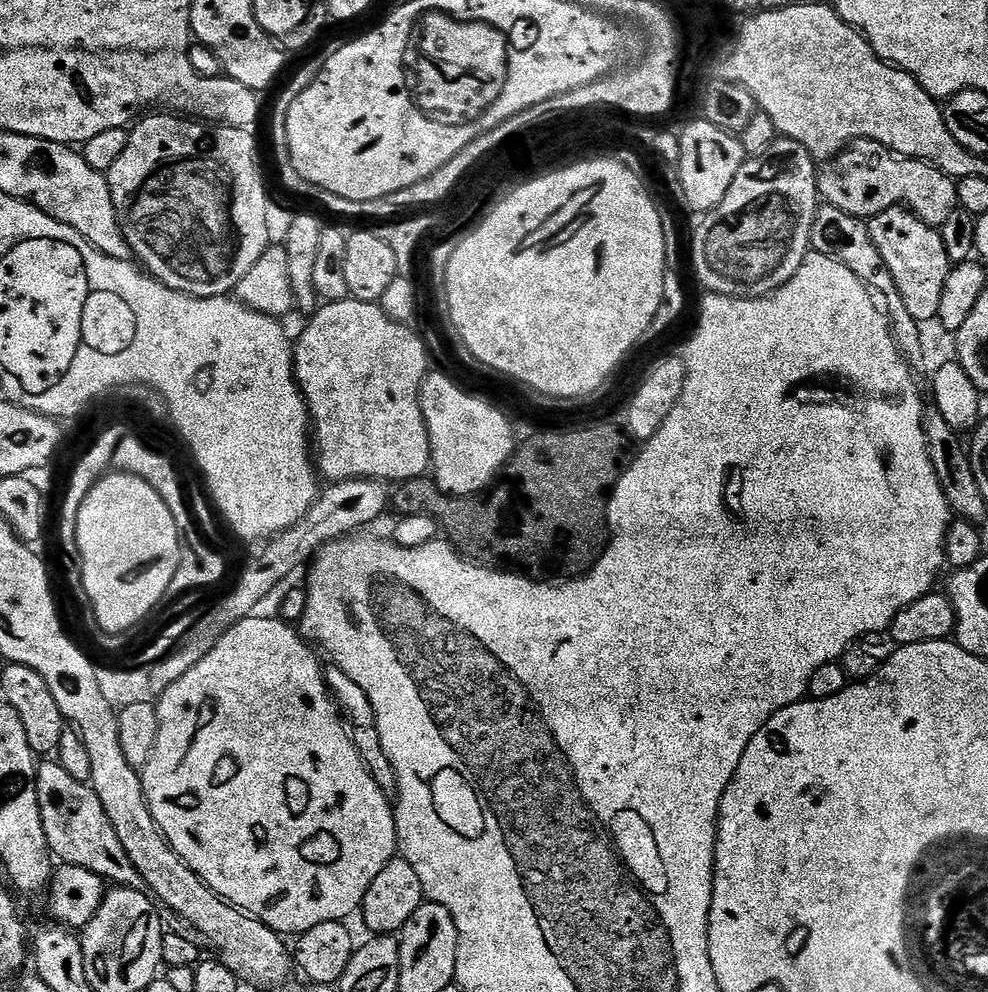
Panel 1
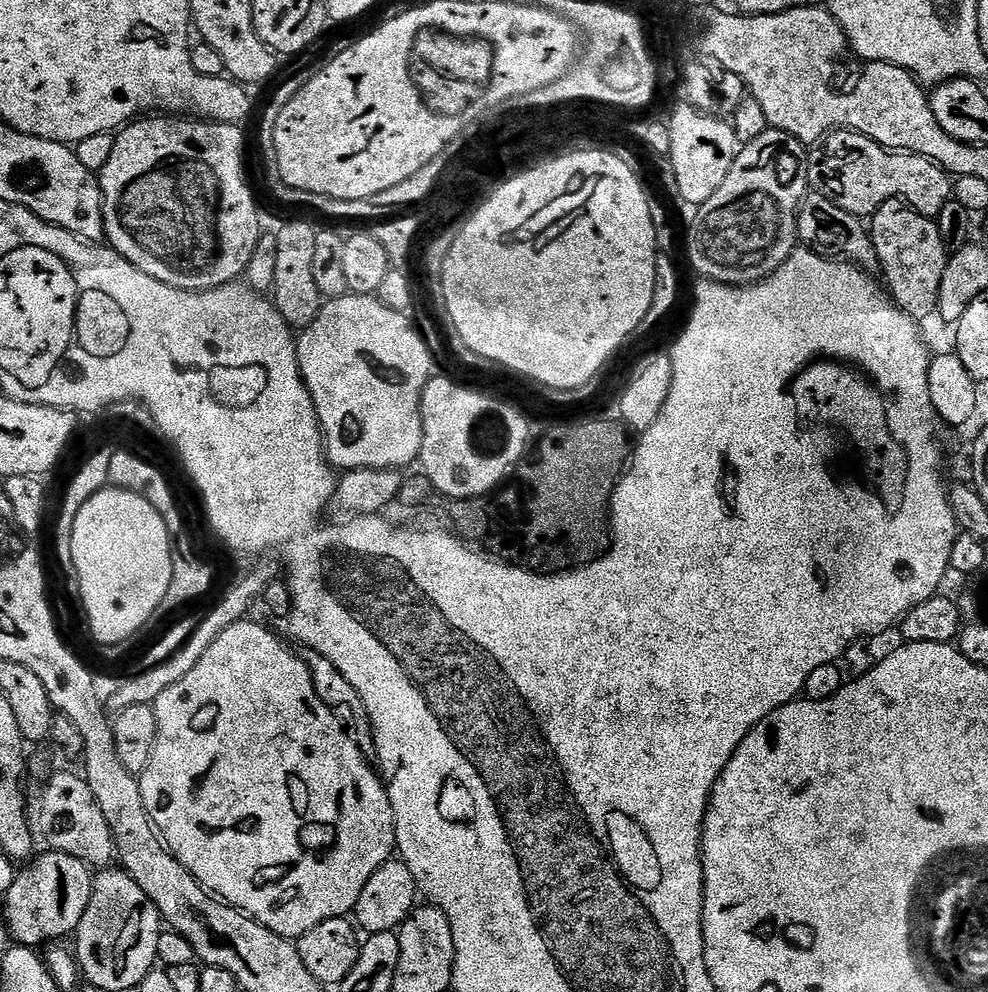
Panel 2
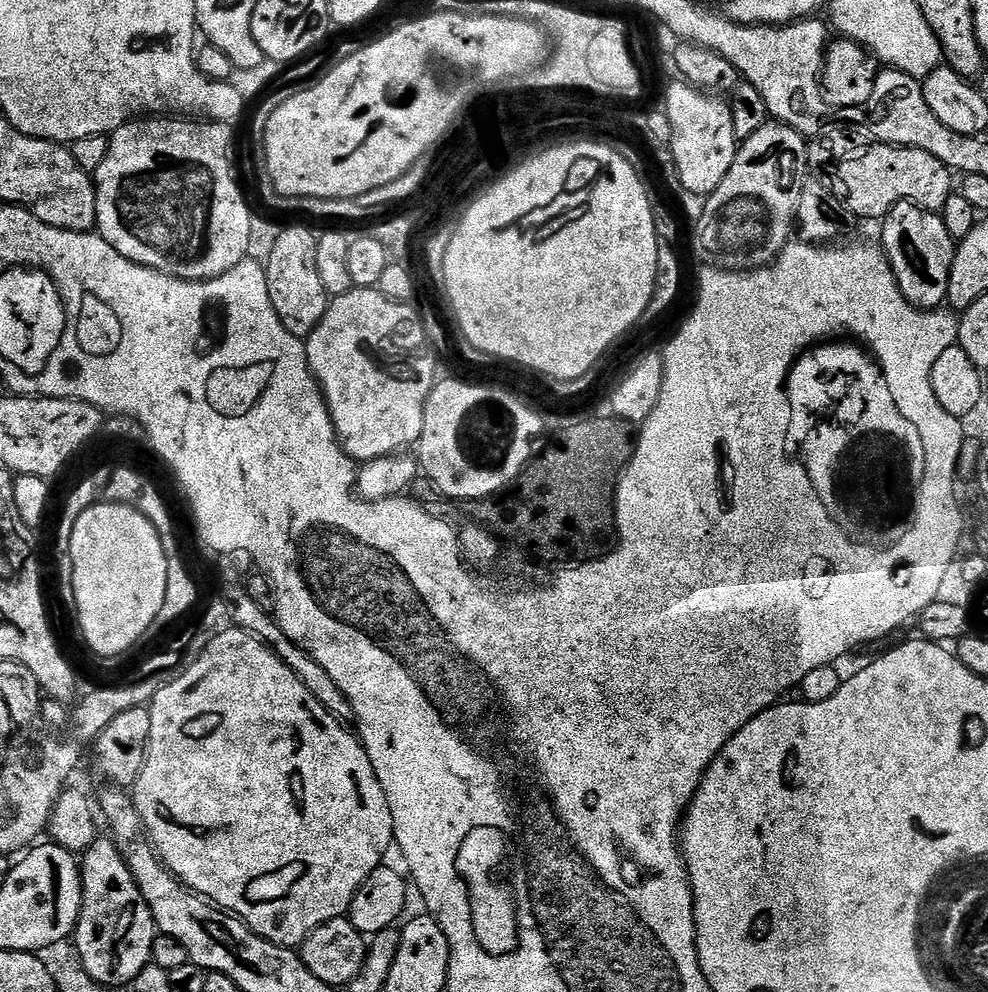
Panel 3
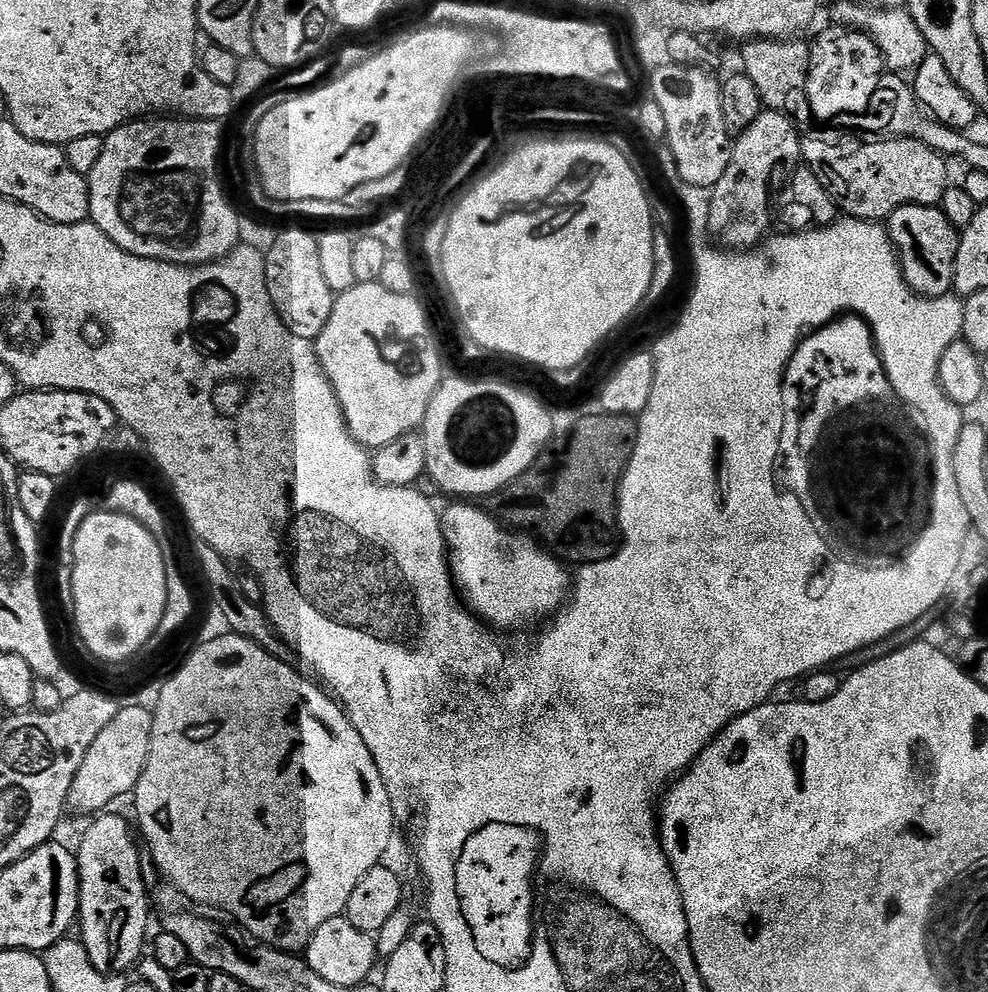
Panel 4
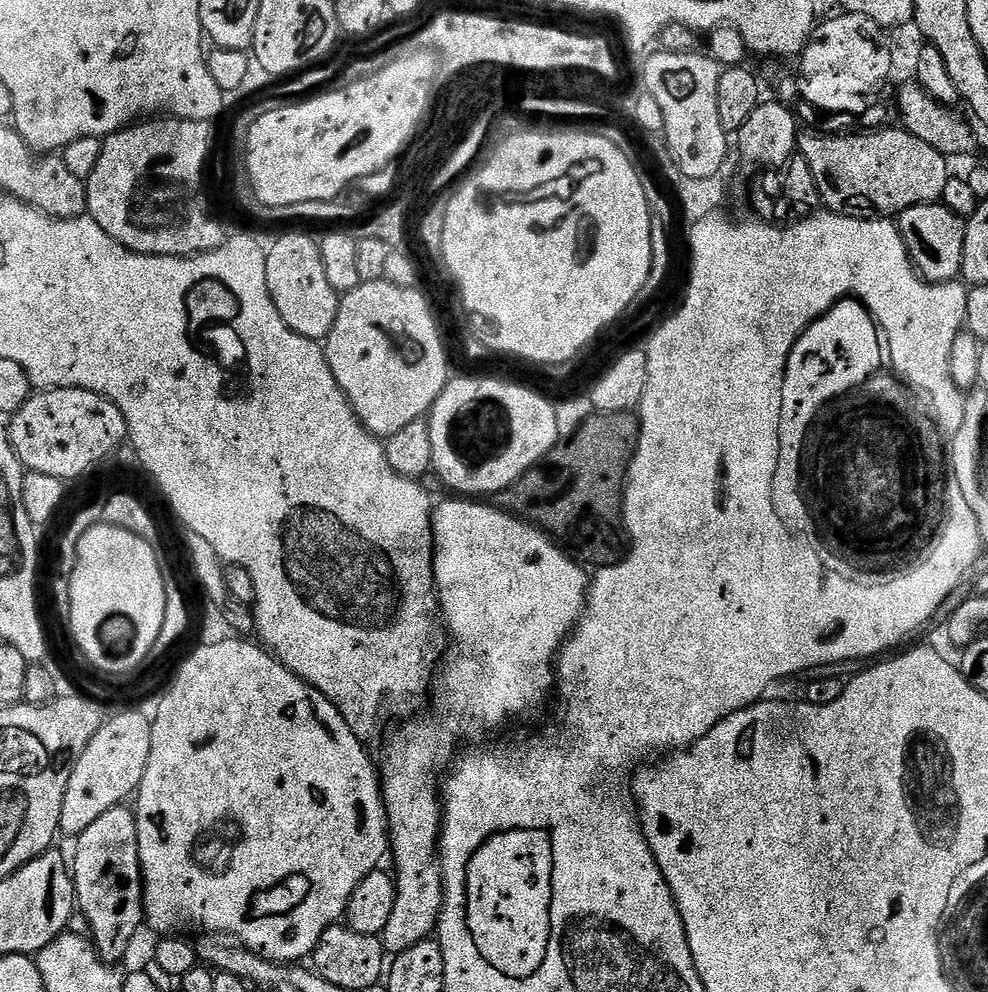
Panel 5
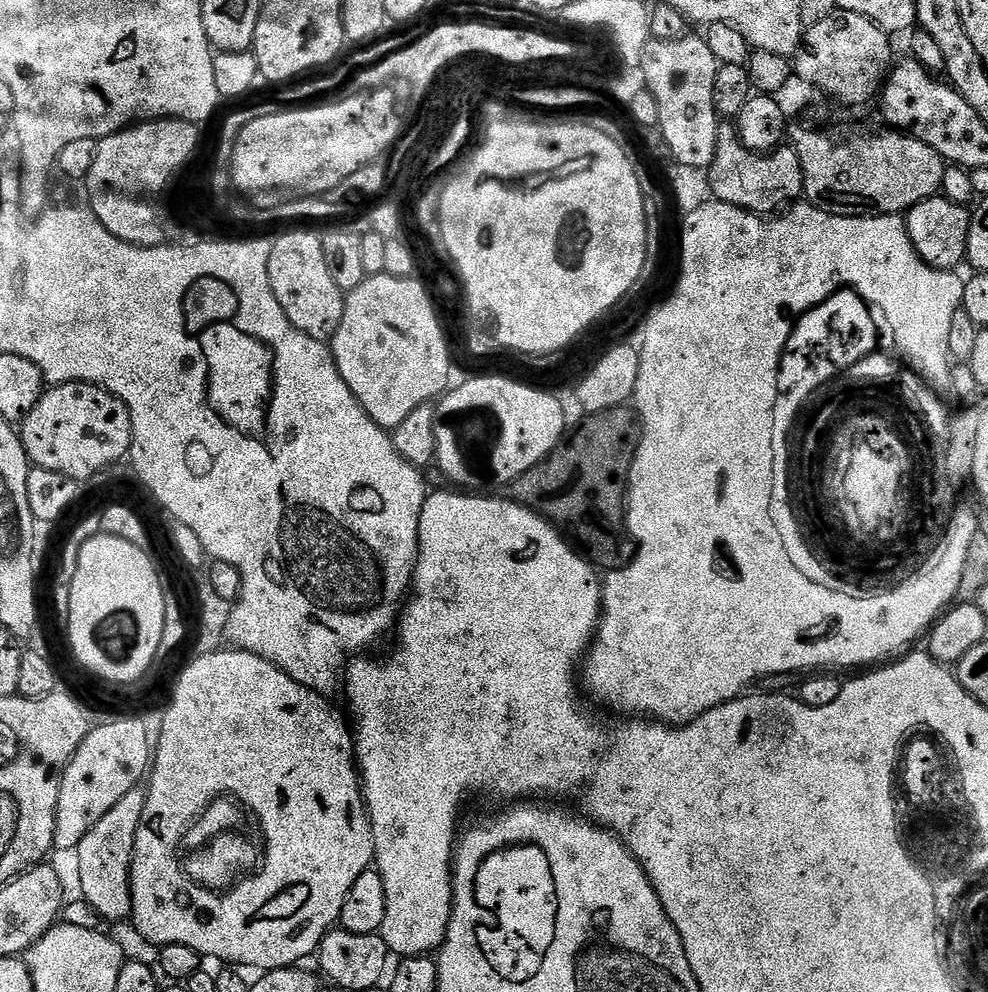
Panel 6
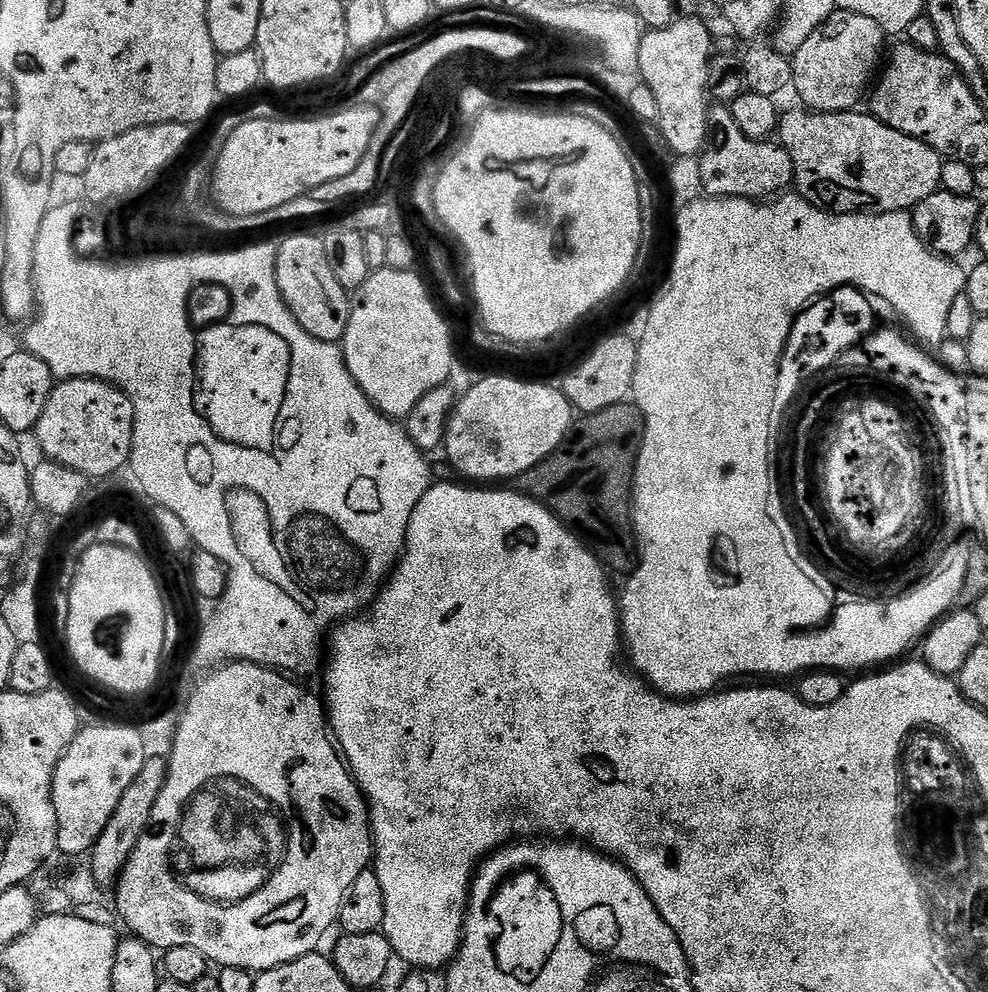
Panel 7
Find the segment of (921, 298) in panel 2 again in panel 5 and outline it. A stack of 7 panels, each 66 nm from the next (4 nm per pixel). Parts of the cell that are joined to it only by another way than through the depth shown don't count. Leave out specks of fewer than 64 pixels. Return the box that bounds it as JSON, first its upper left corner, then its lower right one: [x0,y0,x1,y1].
[898,202,968,284]

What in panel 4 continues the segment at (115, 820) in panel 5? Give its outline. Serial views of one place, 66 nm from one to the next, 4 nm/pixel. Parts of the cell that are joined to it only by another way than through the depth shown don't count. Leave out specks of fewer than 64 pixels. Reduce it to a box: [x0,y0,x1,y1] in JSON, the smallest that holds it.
[74,814,150,976]

